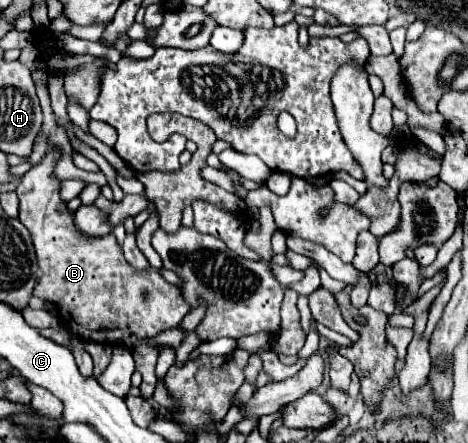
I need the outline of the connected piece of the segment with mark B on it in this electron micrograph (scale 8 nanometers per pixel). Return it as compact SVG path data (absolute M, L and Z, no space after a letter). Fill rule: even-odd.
M58 146L46 152L46 156L20 178L16 188L20 200L18 218L30 230L42 270L34 296L56 306L60 320L74 338L128 348L136 360L136 370L142 374L140 390L148 398L156 388L154 366L162 350L162 344L154 344L152 338L164 330L180 330L180 322L190 312L190 304L176 286L162 278L160 270L152 266L144 270L132 268L124 260L122 246L114 236L90 238L78 232L74 214L68 212L66 202L60 198L62 180L54 176L60 158L62 152Z

